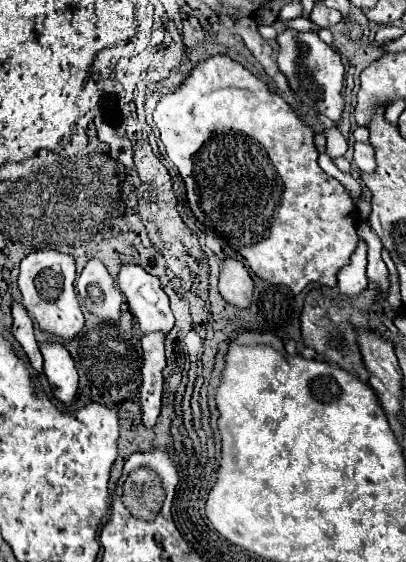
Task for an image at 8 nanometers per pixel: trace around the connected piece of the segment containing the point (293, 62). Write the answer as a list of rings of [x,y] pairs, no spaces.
[[[286,29],[278,33],[278,67],[286,75],[290,89],[298,95],[298,99],[312,109],[318,109],[322,115],[330,117],[332,121],[338,121],[344,111],[344,99],[340,95],[342,83],[344,83],[344,67],[340,61],[340,55],[328,47],[316,31],[292,31]]]

